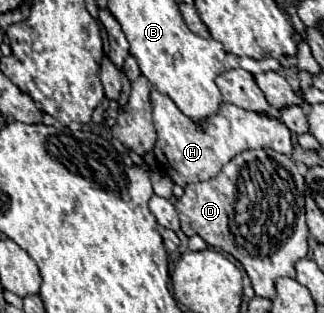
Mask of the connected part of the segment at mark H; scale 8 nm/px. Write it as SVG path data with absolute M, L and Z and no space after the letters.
M157 89L151 91L151 105L153 105L153 125L157 129L157 147L161 149L165 171L169 173L171 181L177 185L199 183L209 177L215 177L223 165L227 165L235 155L247 149L273 149L285 155L293 153L291 145L291 131L281 123L281 119L273 115L261 115L255 111L245 111L237 105L223 103L217 115L205 119L205 131L199 125L183 115L179 107Z

